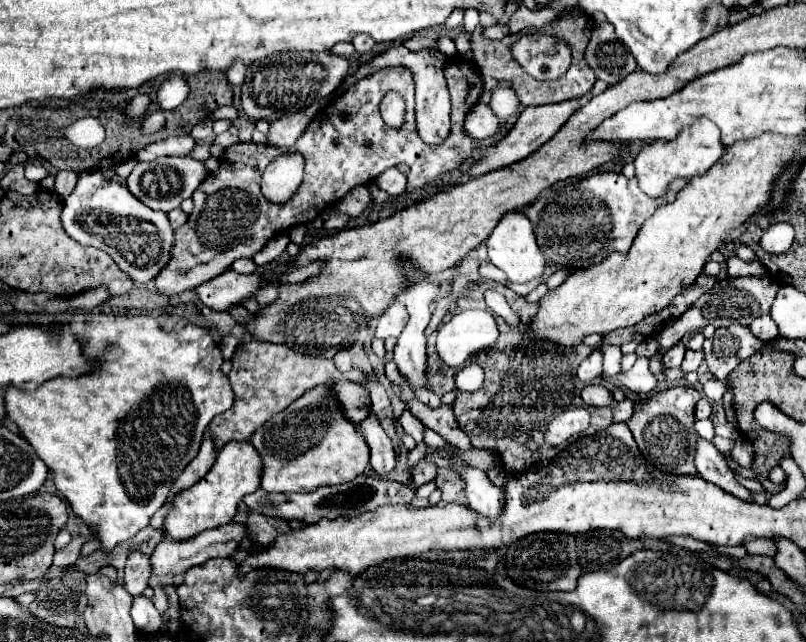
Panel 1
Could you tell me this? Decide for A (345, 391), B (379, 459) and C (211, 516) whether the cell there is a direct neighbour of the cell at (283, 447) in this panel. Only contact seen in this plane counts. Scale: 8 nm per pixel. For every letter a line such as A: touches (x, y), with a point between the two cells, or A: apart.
A: touches (339, 405)
B: touches (364, 442)
C: touches (261, 461)

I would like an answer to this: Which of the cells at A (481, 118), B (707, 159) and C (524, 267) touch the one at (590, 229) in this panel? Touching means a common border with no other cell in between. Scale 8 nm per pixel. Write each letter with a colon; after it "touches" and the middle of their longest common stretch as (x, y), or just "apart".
A: apart
B: touches (665, 192)
C: touches (536, 239)

